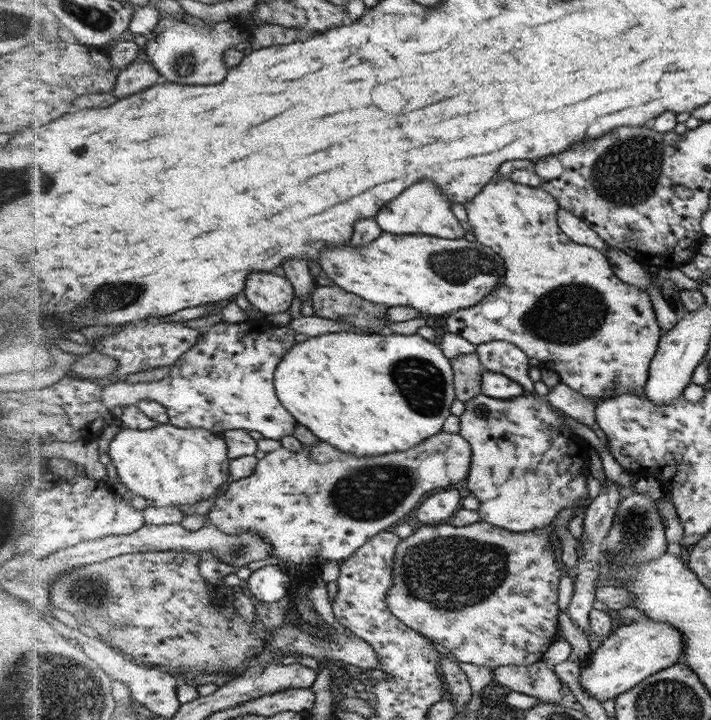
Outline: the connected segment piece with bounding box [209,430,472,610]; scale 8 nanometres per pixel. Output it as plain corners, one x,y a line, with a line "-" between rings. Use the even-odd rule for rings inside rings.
443,430
422,441
420,445
386,456
362,457
346,454
322,440
312,446
302,446
302,450
282,447
266,454
252,475
230,484
229,489
216,500
215,507
209,514
211,524
226,535
256,532
274,546
272,556
282,560
278,566
296,581
288,594
294,608
300,600
298,595
302,590
308,600
306,605
315,610
309,600
312,579
301,568
306,566
306,570
310,572
326,561
341,563
348,560
370,538
377,537
388,526
398,524
402,516
416,508
422,496
428,496
434,488
453,488
454,484
468,478
472,466
472,446
468,439
462,434
450,434

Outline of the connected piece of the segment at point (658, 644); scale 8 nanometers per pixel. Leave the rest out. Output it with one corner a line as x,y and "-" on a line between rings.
643,618
633,623
622,625
616,631
604,638
596,652
591,652
588,659
581,666
581,685
600,702
612,699
640,684
645,678
656,674
665,668
681,661
685,651
683,632
673,624
656,622
654,619

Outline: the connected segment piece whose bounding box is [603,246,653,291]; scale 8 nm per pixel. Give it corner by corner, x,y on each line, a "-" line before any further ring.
609,246
603,253
610,259
619,279
630,282
643,291
653,284
652,275
649,275
647,269
625,252

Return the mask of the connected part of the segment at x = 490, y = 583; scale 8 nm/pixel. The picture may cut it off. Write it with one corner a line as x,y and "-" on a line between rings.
474,522
470,526
456,528
446,524
422,525
412,536
402,539
397,548
396,562
394,564
394,588
390,589
386,601
389,609
397,615
402,622
407,623
414,630
442,645
454,658
460,662
477,664
478,666
499,667
506,665
528,666
544,656
548,646
556,638
556,624
558,624
558,578
560,570
554,566
554,544
552,544
552,530
550,526
542,530
526,530
526,532
514,532
506,530
502,526
494,526
490,522

